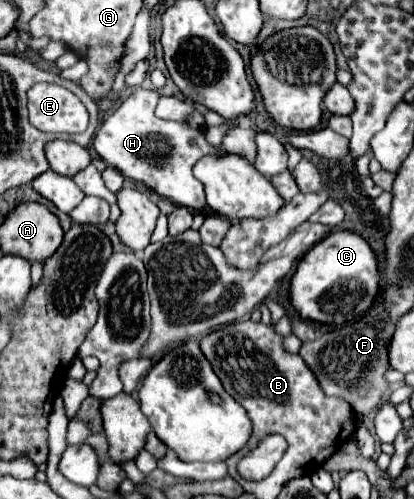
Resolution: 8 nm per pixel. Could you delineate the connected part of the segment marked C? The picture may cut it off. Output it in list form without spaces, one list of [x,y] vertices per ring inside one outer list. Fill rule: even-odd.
[[[333,230],[301,258],[291,280],[291,304],[305,320],[347,324],[371,308],[381,292],[379,282],[379,258],[375,250],[357,232]]]

